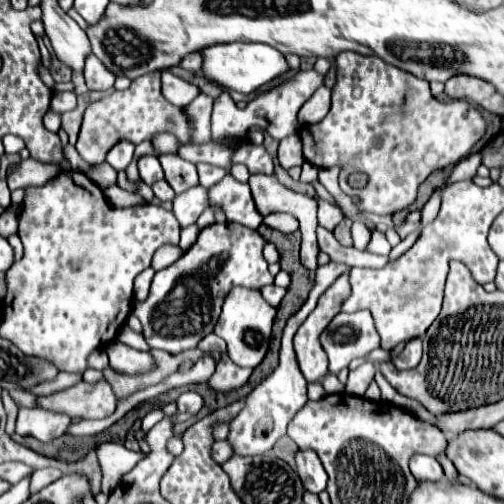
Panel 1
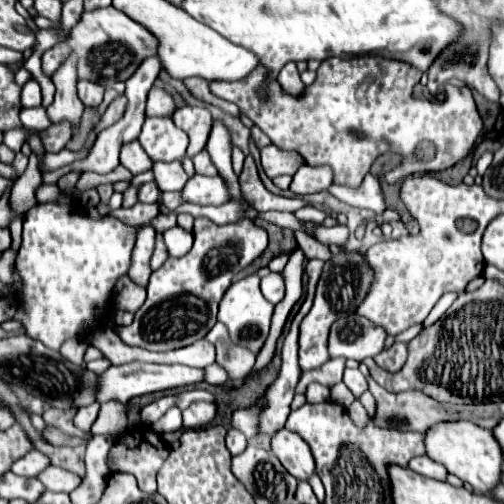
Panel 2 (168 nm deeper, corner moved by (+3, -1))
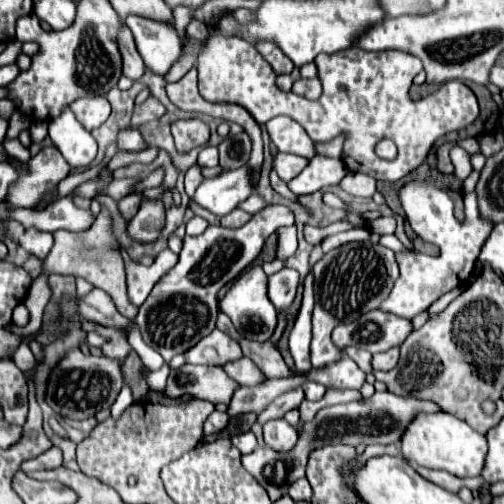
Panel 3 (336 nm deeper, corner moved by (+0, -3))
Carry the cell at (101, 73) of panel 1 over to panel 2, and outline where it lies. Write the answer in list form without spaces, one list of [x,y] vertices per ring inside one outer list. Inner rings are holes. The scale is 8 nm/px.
[[[82,79],[82,81],[78,83],[78,95],[82,97],[82,103],[84,103],[84,105],[96,107],[96,105],[102,101],[104,87],[98,85],[98,83],[92,83],[92,81]]]

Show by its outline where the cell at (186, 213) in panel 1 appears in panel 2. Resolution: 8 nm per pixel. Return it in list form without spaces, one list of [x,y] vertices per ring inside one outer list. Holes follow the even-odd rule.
[[[194,175],[182,189],[182,203],[222,205],[226,201],[230,201],[230,197],[226,197],[226,185],[222,185],[222,177]]]

